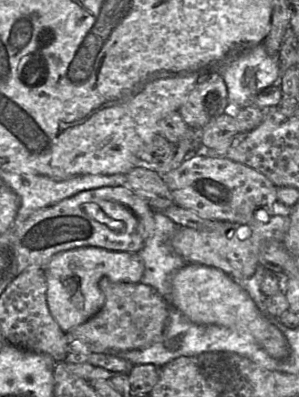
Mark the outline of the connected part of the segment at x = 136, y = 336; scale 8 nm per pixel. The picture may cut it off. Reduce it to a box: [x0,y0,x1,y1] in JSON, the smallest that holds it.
[67,278,170,351]

